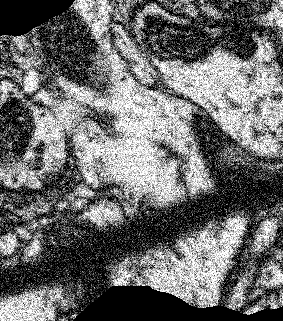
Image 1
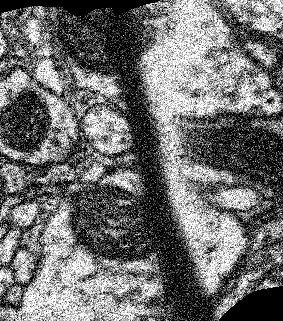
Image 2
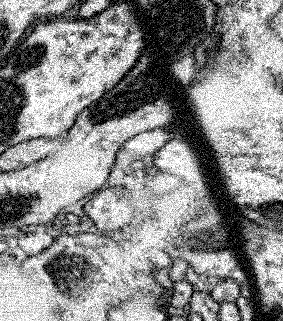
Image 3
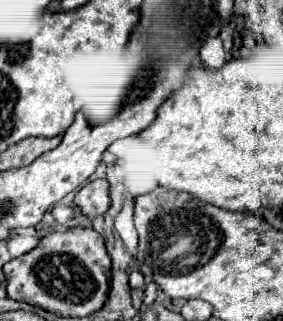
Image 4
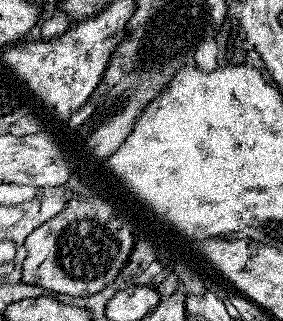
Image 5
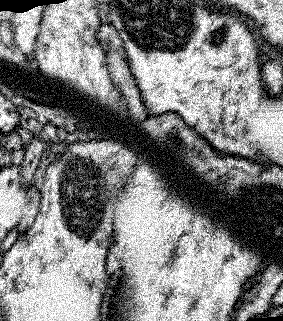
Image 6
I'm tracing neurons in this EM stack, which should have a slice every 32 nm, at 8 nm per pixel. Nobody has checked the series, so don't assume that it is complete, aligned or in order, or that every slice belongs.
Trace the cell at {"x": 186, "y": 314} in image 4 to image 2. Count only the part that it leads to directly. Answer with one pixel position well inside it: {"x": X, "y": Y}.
{"x": 25, "y": 267}

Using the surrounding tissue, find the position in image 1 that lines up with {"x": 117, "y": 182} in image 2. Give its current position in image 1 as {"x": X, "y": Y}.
{"x": 94, "y": 220}

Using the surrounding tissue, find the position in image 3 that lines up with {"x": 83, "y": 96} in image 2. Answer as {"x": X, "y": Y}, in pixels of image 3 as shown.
{"x": 65, "y": 218}

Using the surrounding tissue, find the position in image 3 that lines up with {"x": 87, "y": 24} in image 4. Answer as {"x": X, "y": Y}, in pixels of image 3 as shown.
{"x": 100, "y": 34}

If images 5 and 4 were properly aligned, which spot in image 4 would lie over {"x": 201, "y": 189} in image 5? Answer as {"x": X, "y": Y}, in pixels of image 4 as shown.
{"x": 222, "y": 165}

